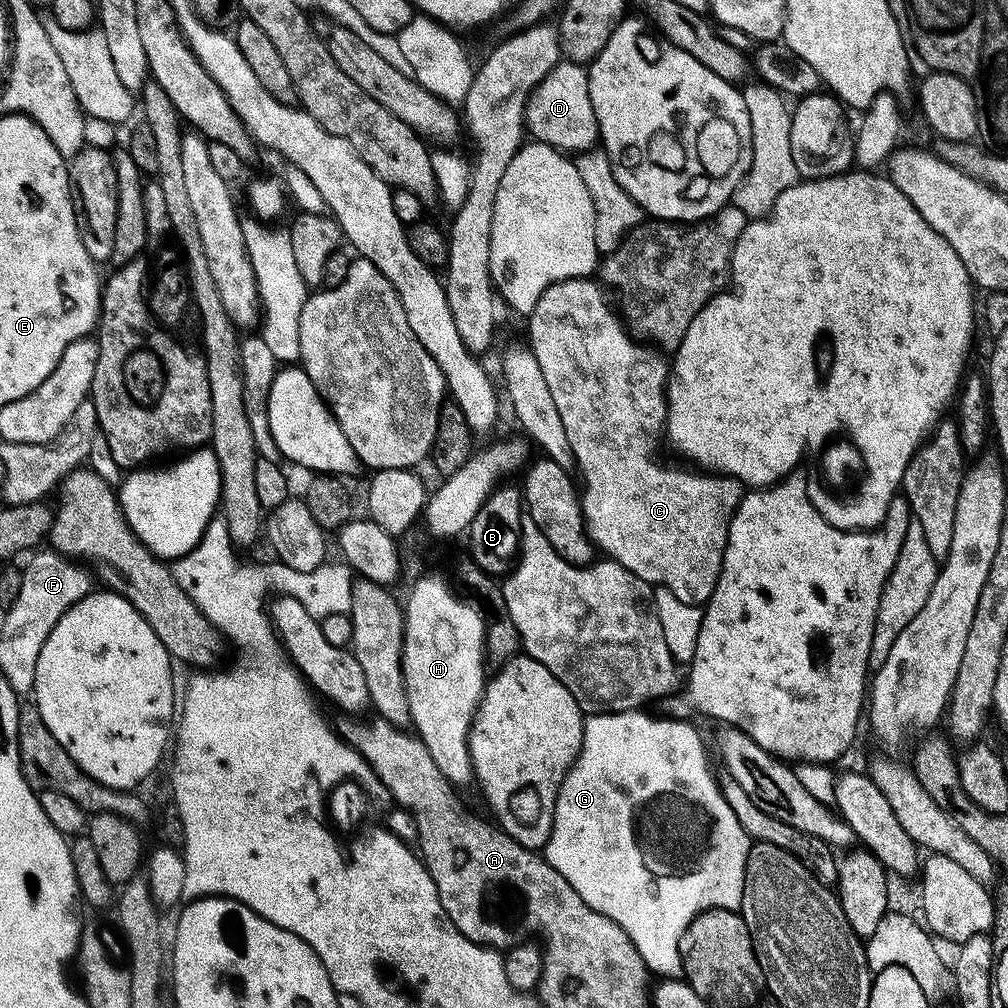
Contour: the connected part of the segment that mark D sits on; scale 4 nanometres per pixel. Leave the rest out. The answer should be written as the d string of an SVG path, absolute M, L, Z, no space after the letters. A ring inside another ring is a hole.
M560 59L528 96L524 107L524 127L537 143L550 145L565 154L597 147L600 131L598 118L594 118L594 106L590 103L587 67Z

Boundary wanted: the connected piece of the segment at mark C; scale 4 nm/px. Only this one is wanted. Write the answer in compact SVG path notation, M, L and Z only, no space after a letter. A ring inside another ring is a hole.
M575 276L573 280L559 280L546 290L542 290L534 310L527 313L526 316L526 320L528 320L526 343L531 348L534 358L538 358L538 366L542 366L542 374L546 377L546 387L550 389L550 395L554 398L554 406L558 408L558 418L562 418L562 430L566 430L566 442L570 444L575 471L580 471L580 480L584 483L584 492L582 488L578 496L580 509L584 512L584 528L588 532L589 541L599 551L601 548L604 551L601 553L607 559L617 560L622 566L626 566L626 570L630 570L650 586L670 590L670 594L674 594L674 598L682 598L682 602L704 606L712 597L716 579L720 577L720 563L724 557L724 543L728 537L728 527L746 488L732 476L713 474L707 470L697 470L692 466L679 468L676 464L660 464L659 458L656 457L656 439L659 436L661 439L664 432L664 419L668 413L666 389L670 364L663 351L629 335L623 319L618 315L617 309L613 305L612 308L608 305L603 291L605 292L605 289L592 278Z

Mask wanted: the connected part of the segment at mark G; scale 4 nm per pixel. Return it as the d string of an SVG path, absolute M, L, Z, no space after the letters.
M625 710L622 712L601 712L592 714L584 721L584 737L580 752L576 755L571 768L560 783L558 798L554 806L552 833L548 843L542 849L544 859L578 890L582 902L598 914L606 914L630 938L644 959L645 969L649 973L657 972L660 978L680 978L684 974L684 966L680 963L680 936L690 926L690 922L700 912L708 908L739 909L742 902L742 886L744 885L744 867L746 854L750 847L750 837L742 830L742 822L738 822L734 810L730 810L730 802L726 802L721 781L716 781L712 768L708 765L708 752L704 749L704 740L700 732L692 724L684 720L663 720L660 716L647 716L644 710Z

